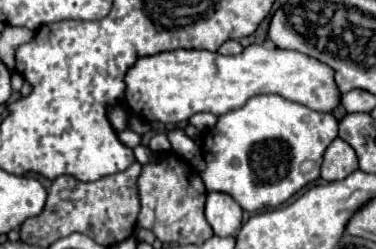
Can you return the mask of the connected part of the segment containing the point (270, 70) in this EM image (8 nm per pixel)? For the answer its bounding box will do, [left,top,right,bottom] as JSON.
[122,42,342,124]

